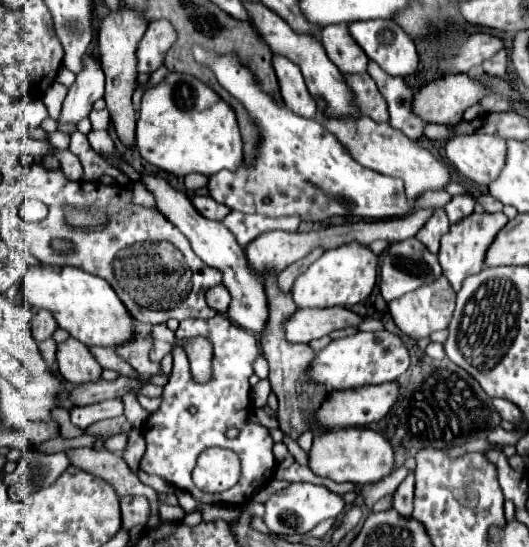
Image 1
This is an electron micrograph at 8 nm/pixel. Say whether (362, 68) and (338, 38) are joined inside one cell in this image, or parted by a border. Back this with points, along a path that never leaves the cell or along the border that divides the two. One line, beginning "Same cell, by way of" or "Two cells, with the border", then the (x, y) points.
Same cell, by way of (353, 63), (348, 55)

